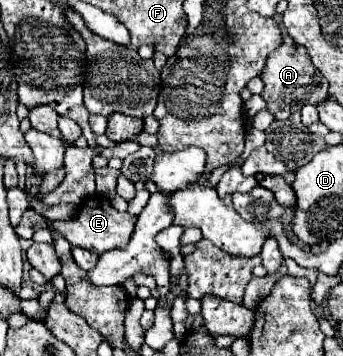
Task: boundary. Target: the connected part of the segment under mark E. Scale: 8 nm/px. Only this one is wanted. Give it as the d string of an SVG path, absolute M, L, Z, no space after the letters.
M93 195L81 205L79 213L73 219L69 219L69 221L49 221L49 227L53 227L57 233L61 233L71 245L85 247L85 249L101 255L105 251L125 247L129 243L129 237L133 235L135 223L137 223L137 215L131 215L127 211L119 213L105 197Z

